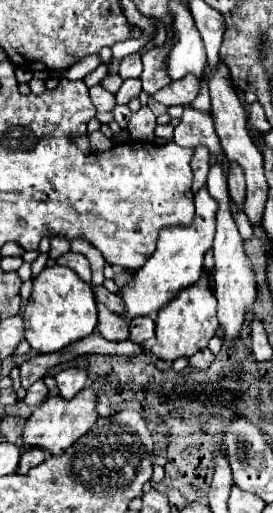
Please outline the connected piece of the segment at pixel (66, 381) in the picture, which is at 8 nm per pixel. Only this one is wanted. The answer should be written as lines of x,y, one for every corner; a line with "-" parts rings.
67,368
67,370
61,370
57,376
57,388
59,388
59,394
63,398
73,398
79,390
85,388
85,382
87,382
87,372
83,368

